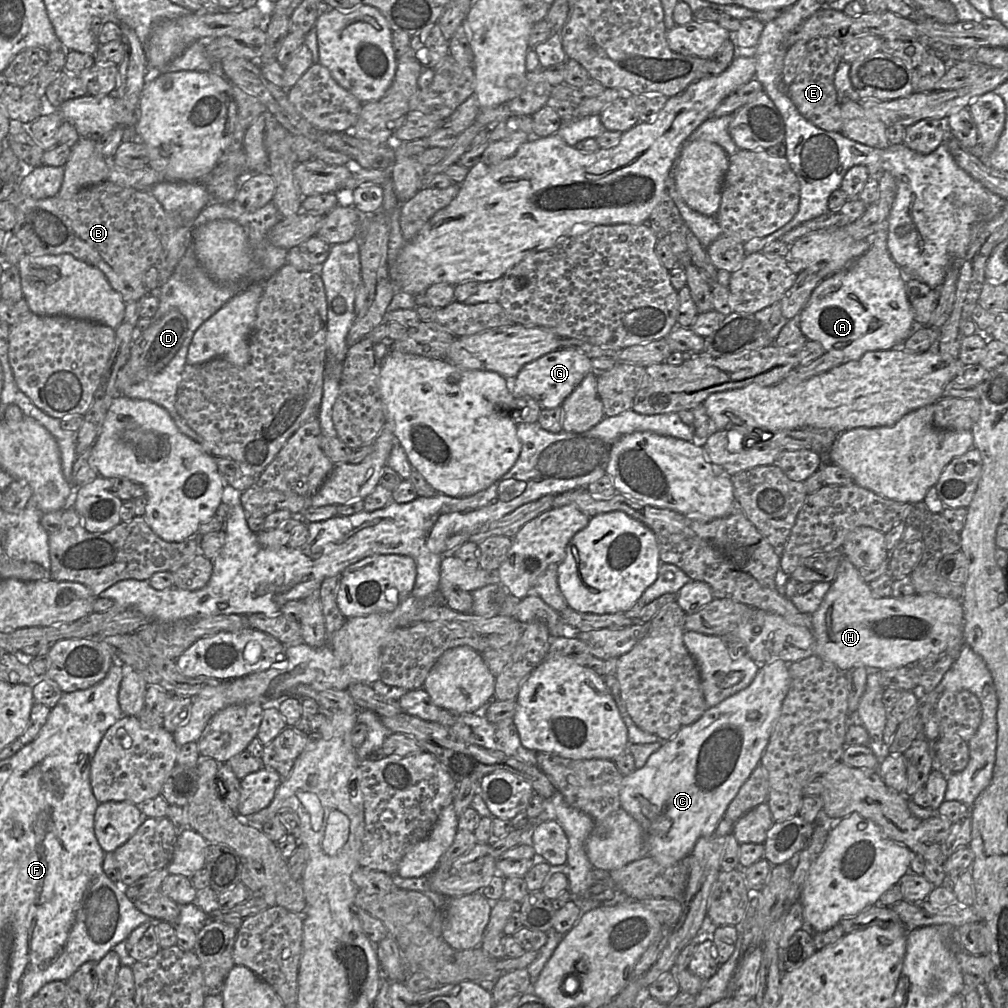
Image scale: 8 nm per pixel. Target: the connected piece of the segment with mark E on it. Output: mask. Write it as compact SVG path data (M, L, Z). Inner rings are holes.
M816 37L806 43L803 62L786 93L799 113L816 127L825 131L840 132L842 116L840 99L834 86L835 72L841 63L843 44L837 38Z

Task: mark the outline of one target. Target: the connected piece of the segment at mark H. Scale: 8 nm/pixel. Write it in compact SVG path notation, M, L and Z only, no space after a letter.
M843 558L820 607L811 614L815 656L846 672L864 666L887 670L913 666L929 655L956 651L964 645L964 610L961 600L934 593L910 597L878 598L860 576L859 569Z

